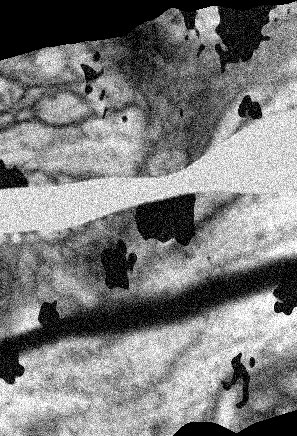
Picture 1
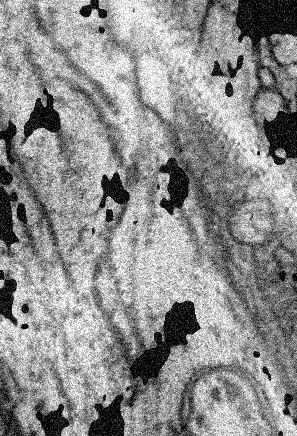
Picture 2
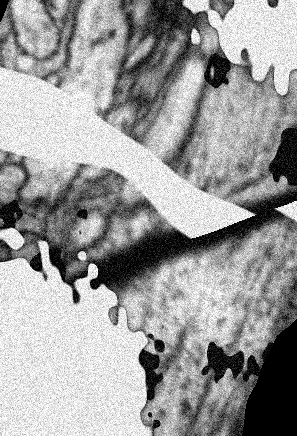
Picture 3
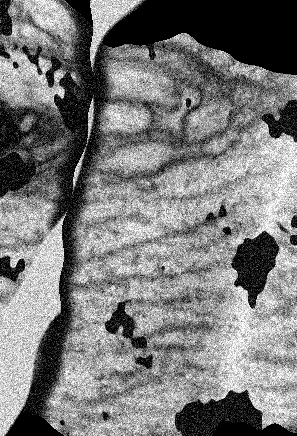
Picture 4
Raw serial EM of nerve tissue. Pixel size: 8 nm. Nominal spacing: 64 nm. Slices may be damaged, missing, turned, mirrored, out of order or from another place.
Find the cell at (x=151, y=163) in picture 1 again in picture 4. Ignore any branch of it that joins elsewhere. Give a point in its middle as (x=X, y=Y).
(x=207, y=117)

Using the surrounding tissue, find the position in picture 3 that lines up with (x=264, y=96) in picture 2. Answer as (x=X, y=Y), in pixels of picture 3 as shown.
(x=17, y=167)

